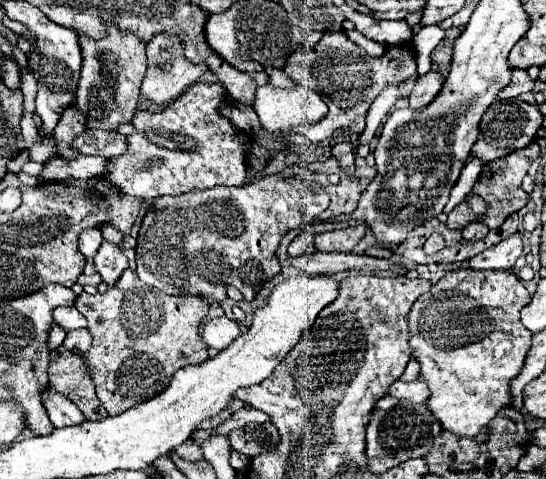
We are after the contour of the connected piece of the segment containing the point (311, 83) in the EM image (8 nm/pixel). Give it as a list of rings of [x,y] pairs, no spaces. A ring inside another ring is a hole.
[[[334,32],[334,34],[324,34],[316,46],[306,50],[304,54],[296,58],[288,58],[284,72],[296,80],[298,84],[316,90],[322,100],[326,100],[328,114],[306,128],[306,138],[310,142],[322,142],[326,138],[332,138],[338,128],[348,128],[356,134],[364,132],[366,126],[366,114],[374,98],[392,86],[400,86],[404,80],[416,76],[416,50],[408,44],[398,46],[398,44],[388,44],[384,56],[372,58],[366,54],[360,54],[362,48],[354,44],[346,32]]]

